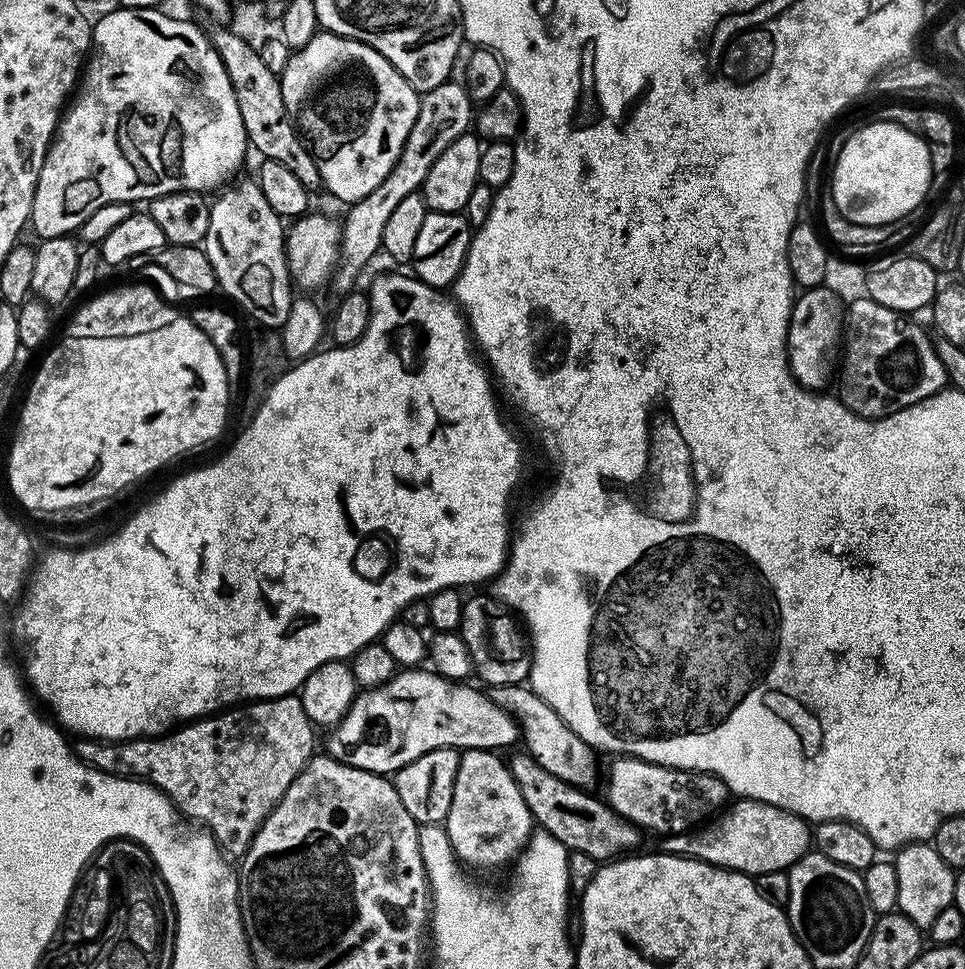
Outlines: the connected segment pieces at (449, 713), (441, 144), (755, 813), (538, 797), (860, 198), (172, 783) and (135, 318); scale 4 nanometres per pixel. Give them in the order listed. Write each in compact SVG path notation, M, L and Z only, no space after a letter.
M400 670L390 682L377 688L361 691L350 706L350 710L331 729L332 737L328 740L327 755L344 764L354 766L358 770L394 774L402 766L414 762L414 758L422 758L435 748L486 748L504 750L521 739L520 725L516 719L502 706L498 706L476 688L467 688L464 682L453 682L437 676L435 671Z
M449 78L442 86L434 86L434 90L420 96L418 118L414 118L414 126L410 126L410 134L406 138L406 146L402 146L402 154L398 154L398 162L394 162L394 170L382 178L382 183L375 190L370 190L366 198L347 209L342 216L340 227L340 263L330 281L330 288L336 294L347 294L357 287L356 279L360 271L381 251L382 233L386 230L386 222L390 214L404 201L409 194L420 192L426 182L426 174L430 174L430 166L438 162L438 158L446 151L446 146L459 136L465 135L474 124L474 105L467 88L459 79Z
M740 798L735 802L737 804L733 803L719 818L697 827L691 834L665 835L661 839L664 841L658 845L659 851L673 856L691 856L705 860L708 864L716 864L733 872L743 872L753 878L770 870L783 872L809 852L814 840L809 821L761 800Z
M521 754L509 759L507 765L518 790L522 790L522 798L533 821L568 848L569 853L581 852L595 862L607 862L639 849L636 847L640 844L642 829L619 816L601 797L599 800L591 791L570 786L562 782L562 778L554 778L554 774L538 766L533 756Z
M884 123L862 125L836 156L836 209L855 224L878 226L905 219L923 202L924 188L934 183L930 150L912 132Z
M289 694L276 696L272 700L245 702L202 720L193 720L163 736L123 742L84 738L75 745L74 751L91 768L153 784L159 792L171 798L172 805L181 816L203 826L215 838L221 852L232 858L240 858L248 851L262 822L274 810L274 806L278 806L286 790L290 790L290 782L302 774L317 751L316 736L312 731L313 722L306 714L299 695Z
M128 284L125 288L112 288L101 296L93 298L76 312L76 317L66 324L62 334L76 336L120 336L120 334L138 334L146 330L154 330L172 322L179 314L179 307L168 305L158 293L144 284Z

